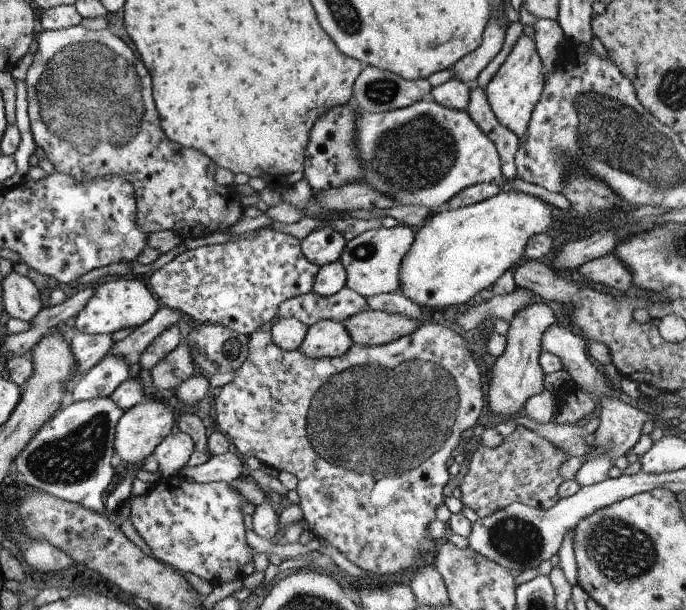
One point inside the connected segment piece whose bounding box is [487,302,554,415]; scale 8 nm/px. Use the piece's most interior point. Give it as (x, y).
(516, 375)

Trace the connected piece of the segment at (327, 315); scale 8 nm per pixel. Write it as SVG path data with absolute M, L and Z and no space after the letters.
M343 287L328 297L317 297L311 292L287 299L278 306L277 314L281 319L294 318L307 328L323 319L344 322L350 316L368 308L366 298Z

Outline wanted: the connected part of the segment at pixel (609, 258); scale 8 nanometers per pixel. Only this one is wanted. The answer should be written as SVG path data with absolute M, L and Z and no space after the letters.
M612 253L585 262L575 273L593 284L603 284L624 294L631 284L629 270Z

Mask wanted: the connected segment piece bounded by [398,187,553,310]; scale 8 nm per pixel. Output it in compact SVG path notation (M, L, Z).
M508 187L477 204L434 213L414 231L414 239L406 250L398 270L399 293L426 309L445 308L468 302L481 290L492 286L511 266L525 259L531 236L546 234L551 227L551 207L541 199Z

